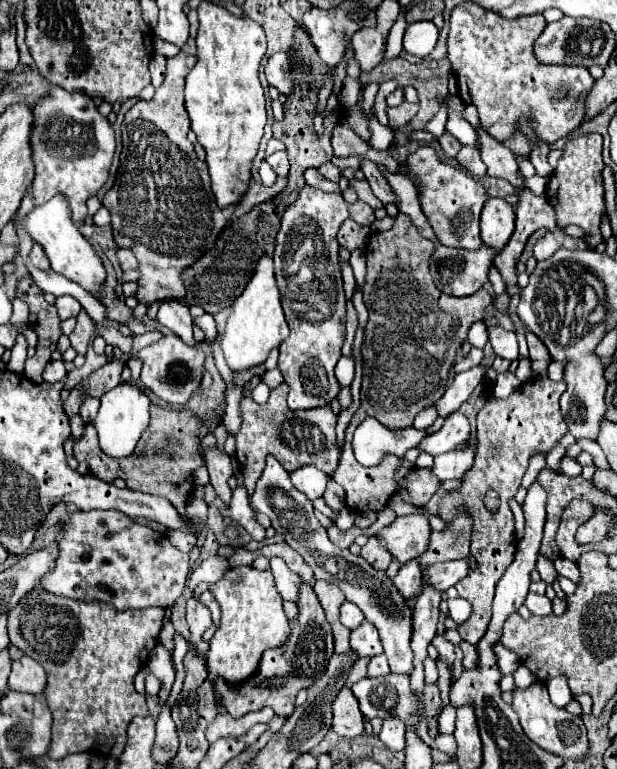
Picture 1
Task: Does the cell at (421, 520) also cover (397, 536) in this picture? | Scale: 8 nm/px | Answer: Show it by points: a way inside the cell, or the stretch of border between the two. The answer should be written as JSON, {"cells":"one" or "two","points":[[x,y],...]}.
{"cells":"one","points":[[408,528]]}

